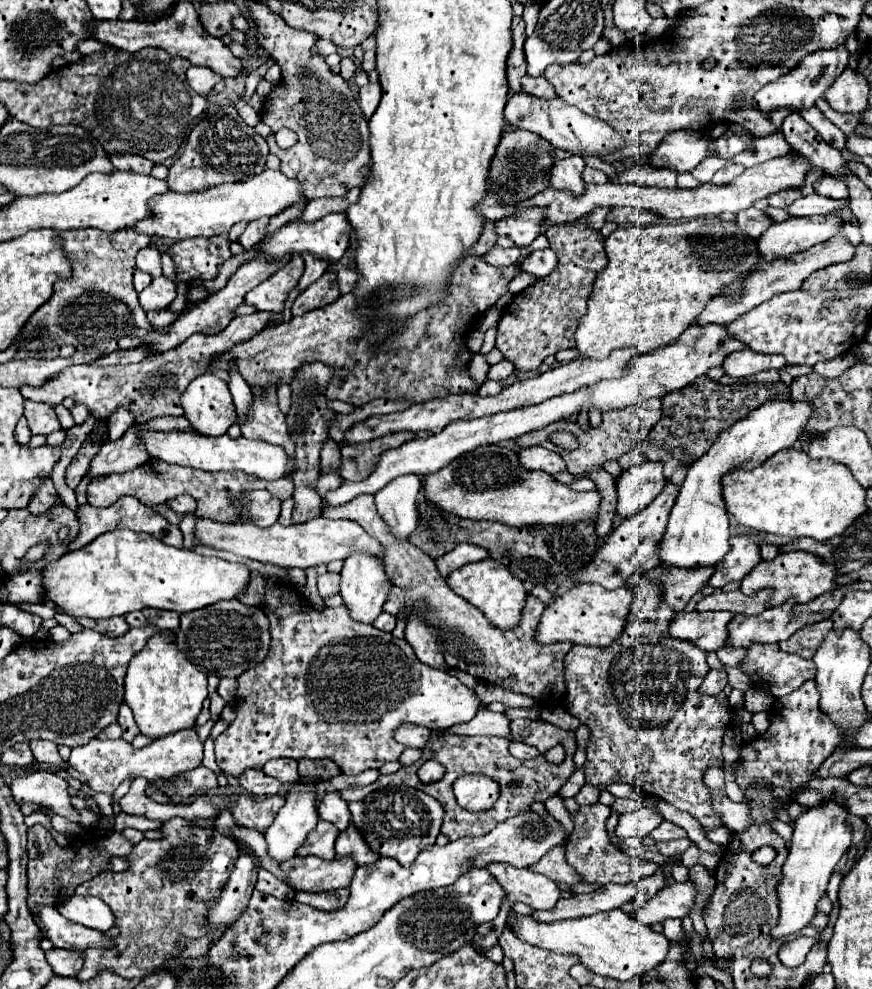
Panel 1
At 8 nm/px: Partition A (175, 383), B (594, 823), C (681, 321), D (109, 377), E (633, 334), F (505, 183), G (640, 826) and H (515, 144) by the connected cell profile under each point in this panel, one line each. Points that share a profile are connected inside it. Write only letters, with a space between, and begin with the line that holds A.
A D
B
C E
F H
G

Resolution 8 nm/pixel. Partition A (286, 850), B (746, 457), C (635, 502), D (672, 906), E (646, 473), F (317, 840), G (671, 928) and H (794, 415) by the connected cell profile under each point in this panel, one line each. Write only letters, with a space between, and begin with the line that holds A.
A
B H
C E
D
F
G

